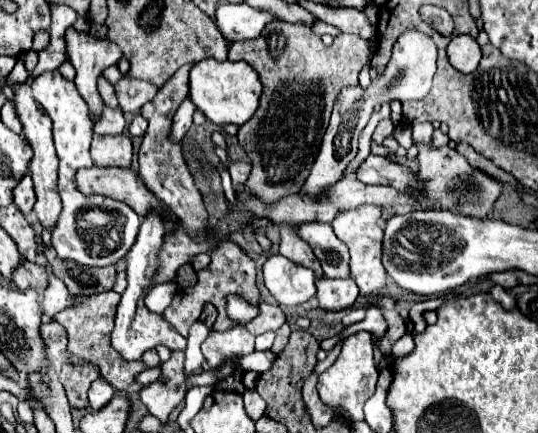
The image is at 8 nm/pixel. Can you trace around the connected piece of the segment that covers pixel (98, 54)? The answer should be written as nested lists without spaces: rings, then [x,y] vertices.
[[[73,26],[67,28],[65,40],[67,60],[77,70],[77,90],[83,94],[85,102],[89,102],[89,110],[95,114],[95,118],[99,118],[105,104],[97,92],[97,78],[107,66],[117,64],[123,58],[123,52],[115,42],[93,38],[89,32],[75,30]]]

